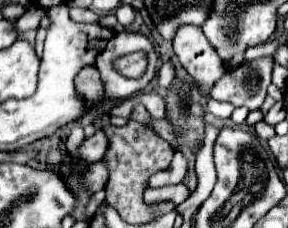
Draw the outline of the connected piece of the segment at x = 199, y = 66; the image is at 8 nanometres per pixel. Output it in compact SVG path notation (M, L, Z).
M181 25L173 37L173 49L181 65L193 77L193 83L197 83L199 93L207 97L227 69L219 61L215 49L205 39L201 27Z

